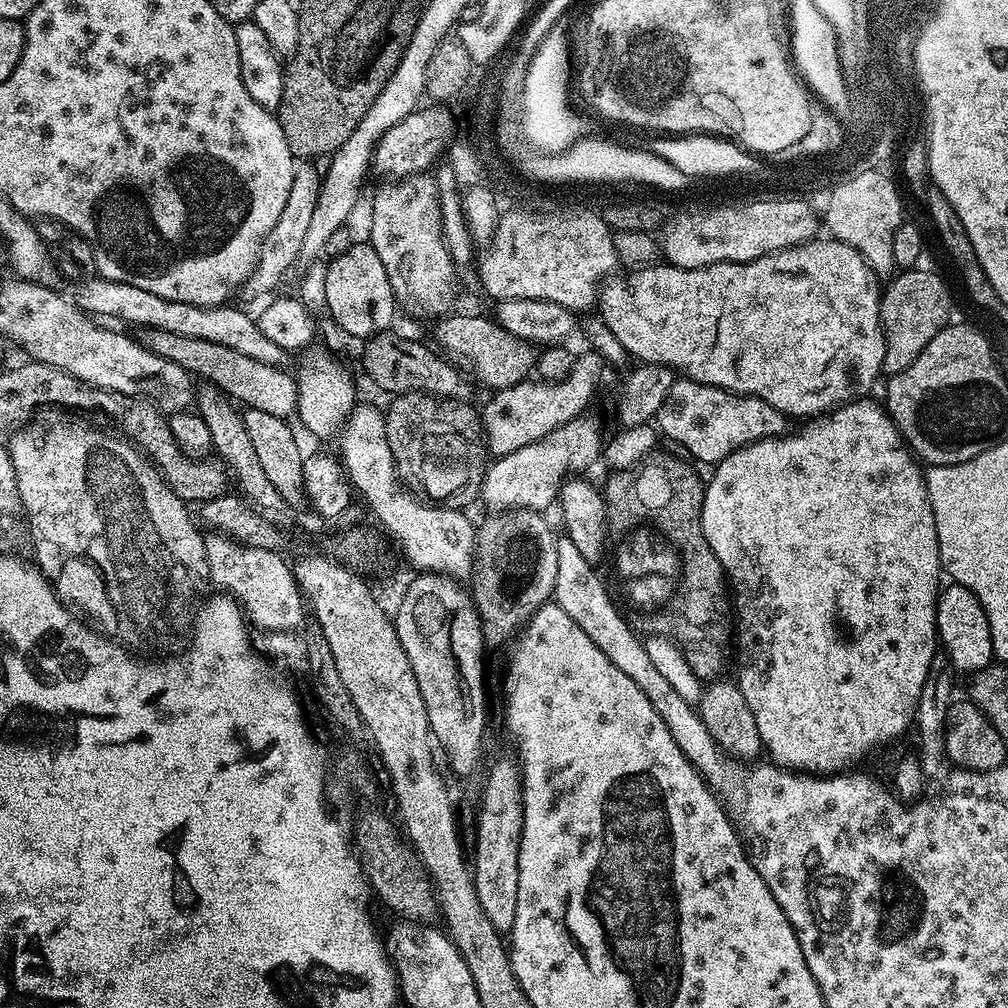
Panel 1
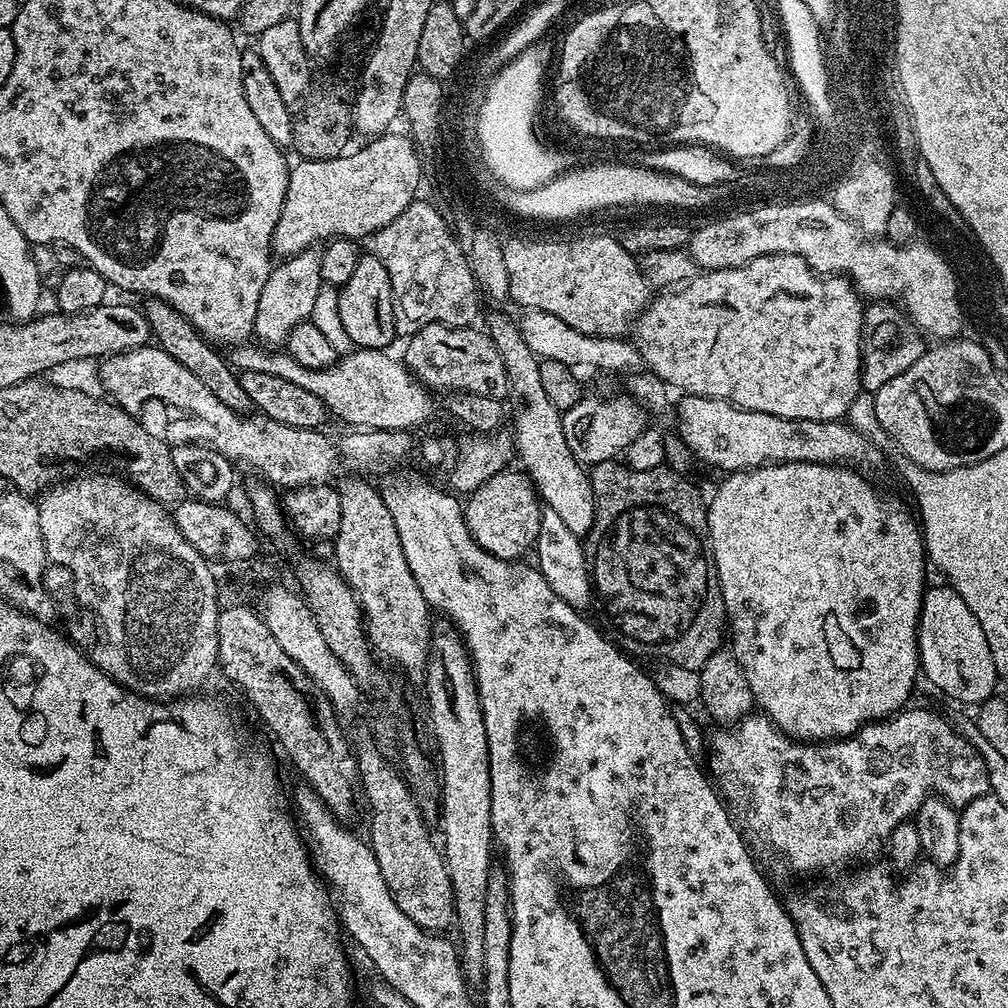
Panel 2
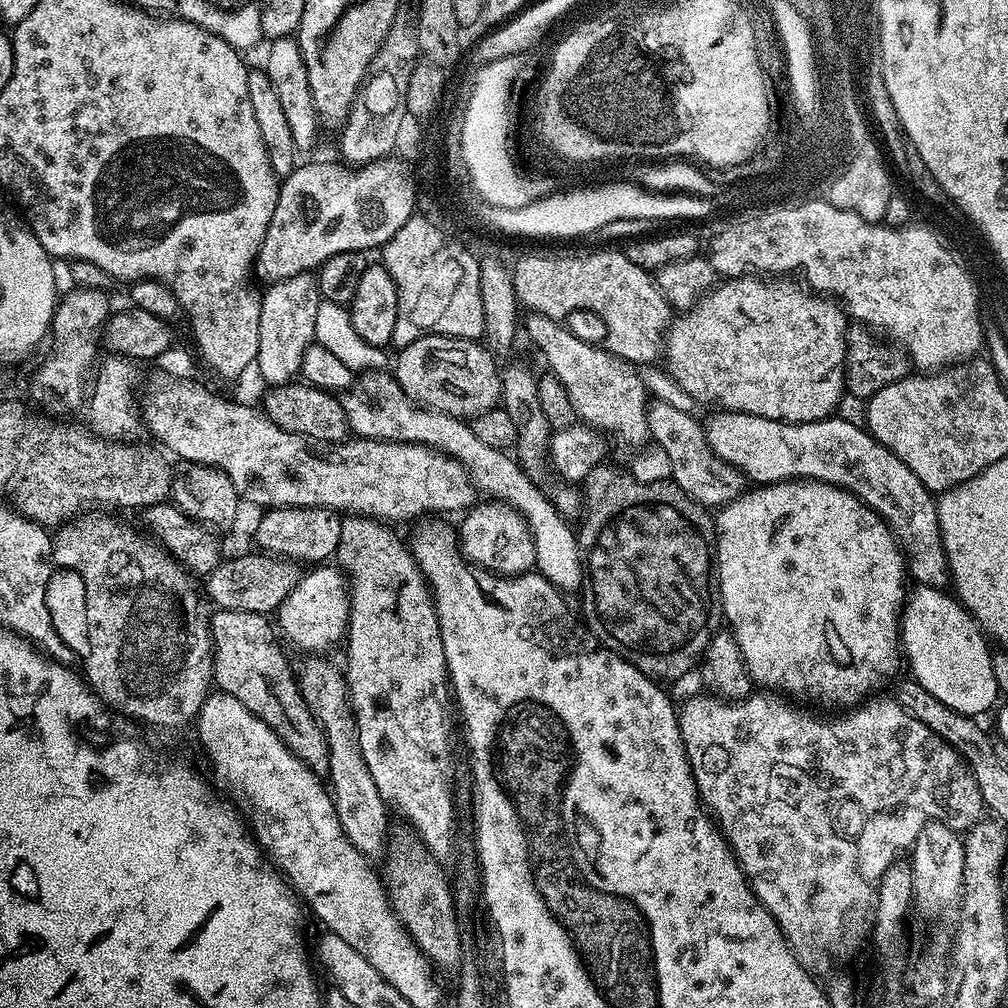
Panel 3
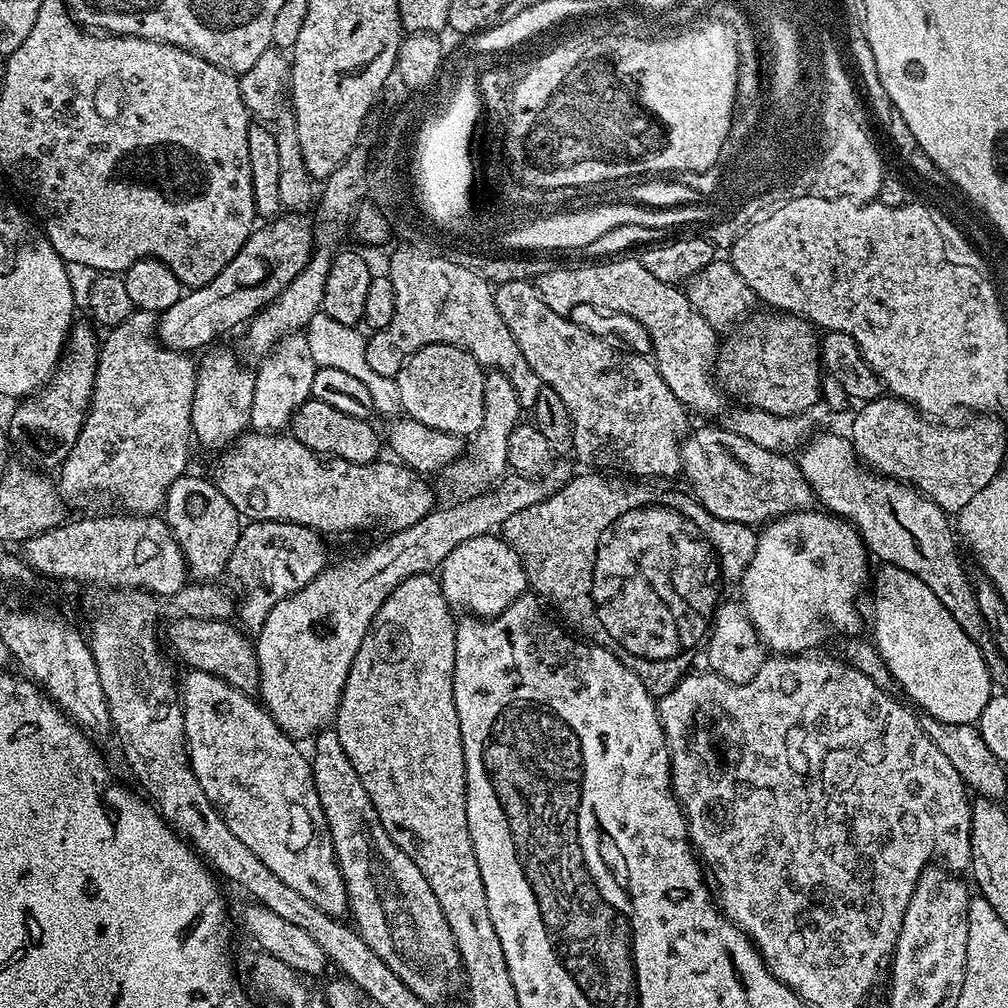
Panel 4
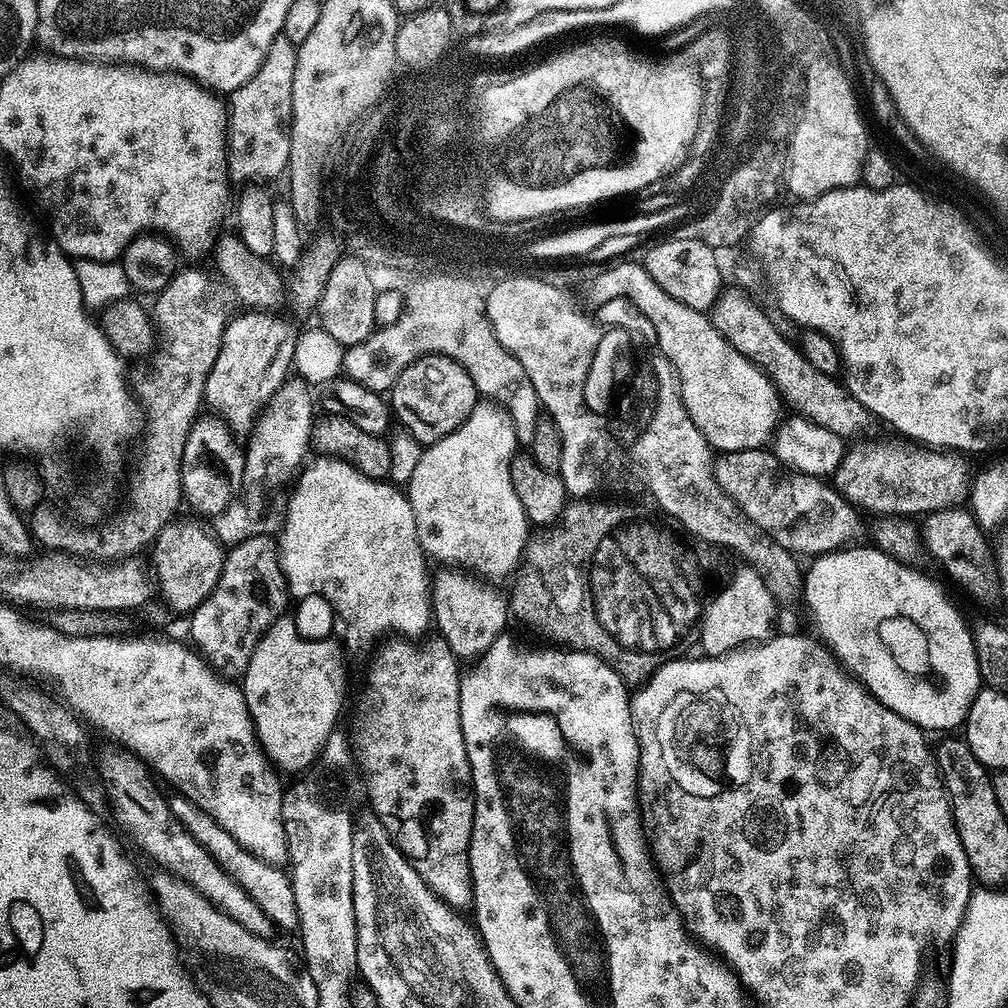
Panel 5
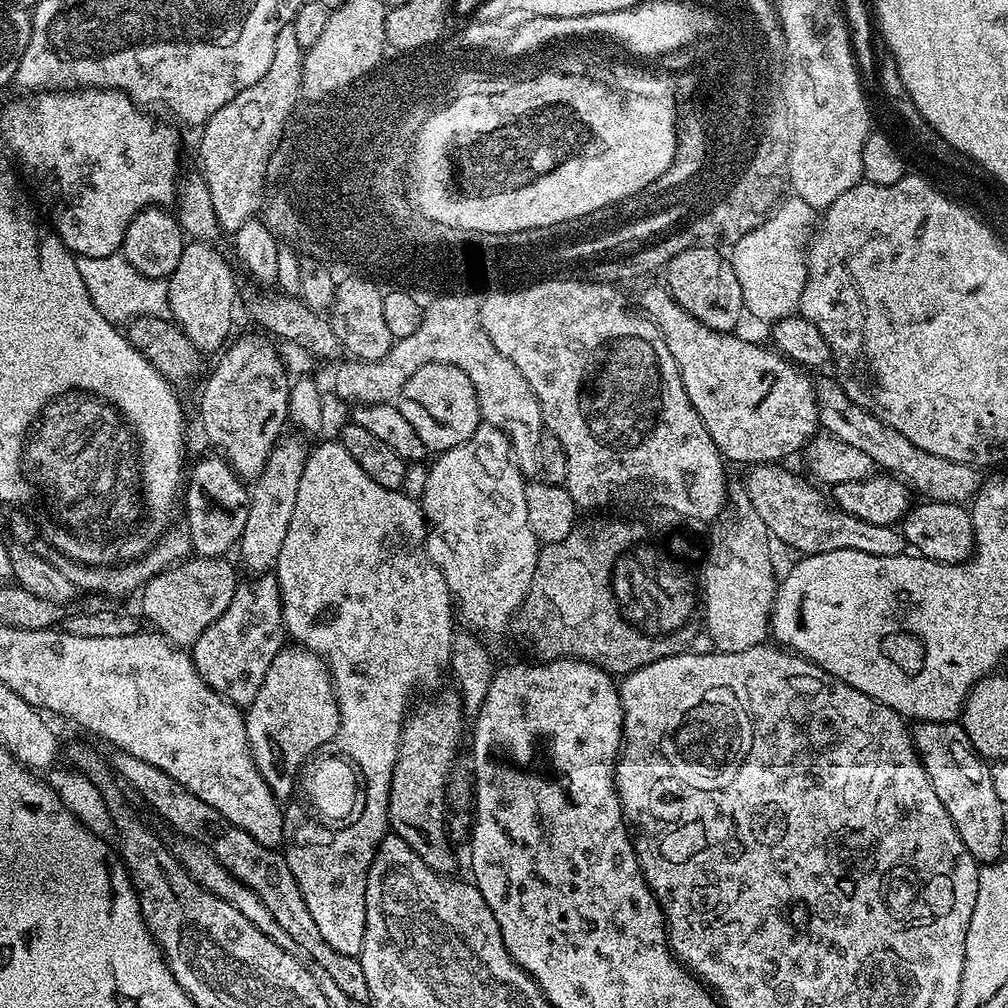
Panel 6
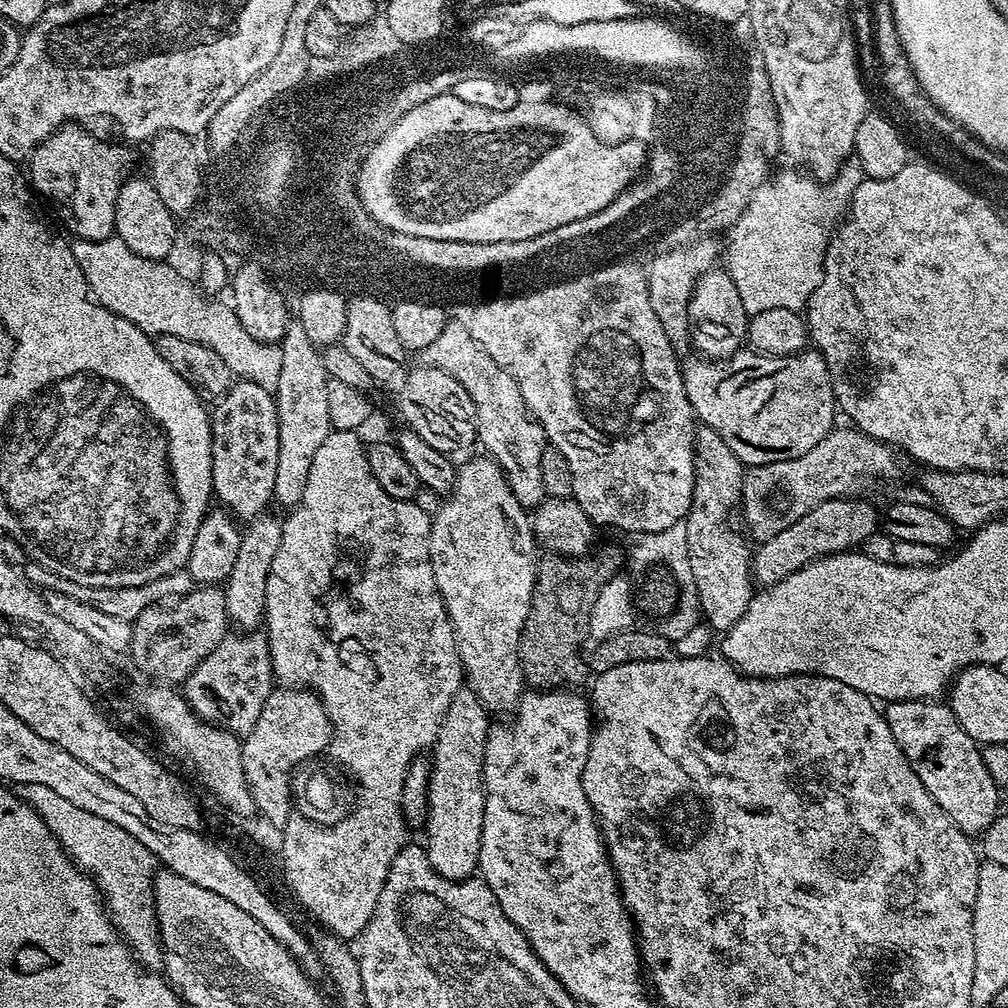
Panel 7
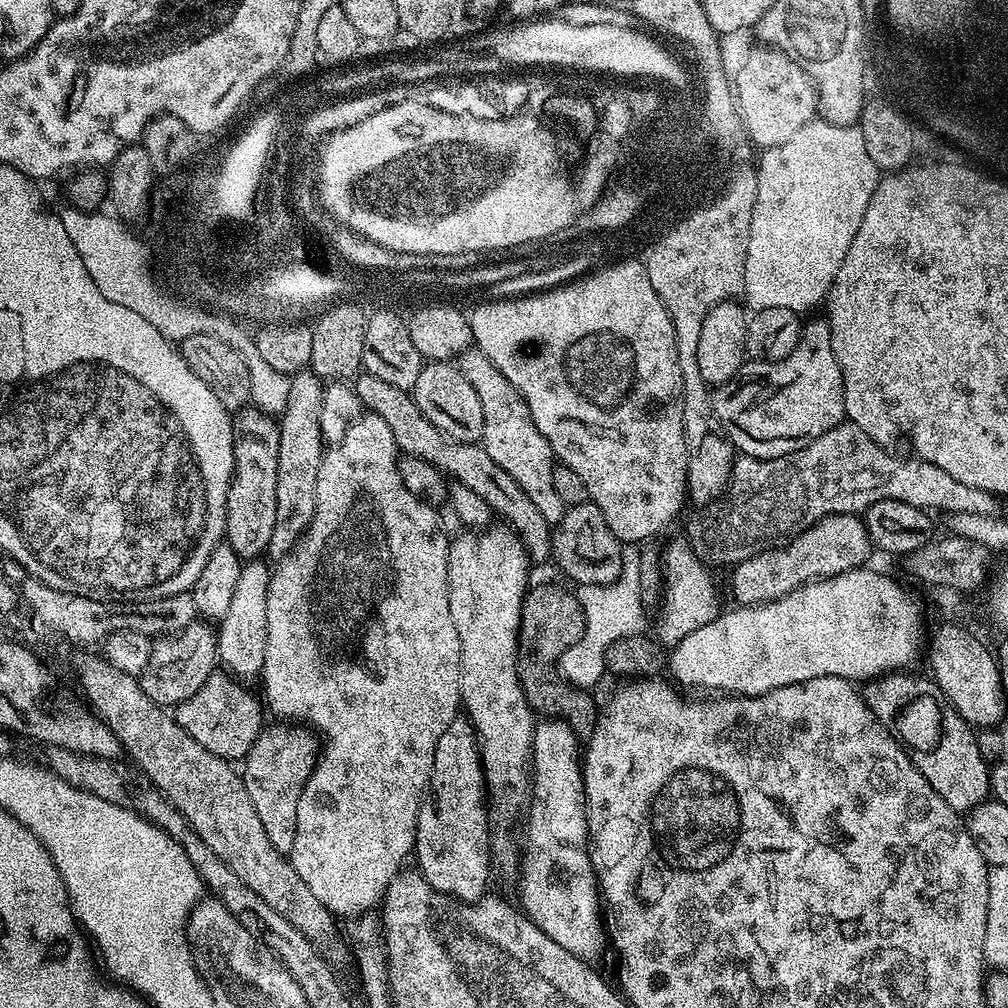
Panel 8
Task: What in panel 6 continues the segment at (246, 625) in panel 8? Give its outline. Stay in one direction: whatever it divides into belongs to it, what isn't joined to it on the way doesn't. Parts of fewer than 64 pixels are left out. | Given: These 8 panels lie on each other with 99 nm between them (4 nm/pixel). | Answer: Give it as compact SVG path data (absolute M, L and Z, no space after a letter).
M288 440L277 443L273 448L266 466L261 470L259 476L250 484L250 495L248 498L248 513L246 514L246 526L240 535L238 553L240 560L249 568L249 573L264 574L275 565L278 554L282 550L282 542L286 542L286 530L290 528L290 518L294 516L294 502L298 498L298 482L302 478L304 464L308 461L308 452L296 440Z

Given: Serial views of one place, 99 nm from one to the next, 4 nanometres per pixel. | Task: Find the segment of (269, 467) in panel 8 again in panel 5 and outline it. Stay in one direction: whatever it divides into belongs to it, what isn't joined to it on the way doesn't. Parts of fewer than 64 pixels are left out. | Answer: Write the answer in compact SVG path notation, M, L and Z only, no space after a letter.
M244 310L241 316L233 320L231 317L225 323L218 358L214 358L214 370L210 370L210 378L206 378L204 398L207 405L223 416L237 434L251 433L264 405L289 379L293 367L298 328L270 311Z

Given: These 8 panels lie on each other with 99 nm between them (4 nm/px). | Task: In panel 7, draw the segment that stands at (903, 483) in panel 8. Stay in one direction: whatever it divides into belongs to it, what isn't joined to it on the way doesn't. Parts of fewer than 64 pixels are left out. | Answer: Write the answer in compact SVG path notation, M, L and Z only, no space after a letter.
M841 426L833 427L830 434L826 434L826 438L822 438L822 442L818 442L818 446L812 447L811 450L806 450L806 454L802 454L798 458L790 458L782 462L770 462L769 464L757 464L749 467L744 473L744 481L742 482L742 494L740 495L739 507L744 508L744 520L748 523L748 528L752 531L751 539L756 542L763 542L770 539L774 534L778 534L782 530L786 530L786 526L794 526L794 522L798 522L798 518L802 518L806 514L810 514L810 510L814 510L814 506L822 506L822 502L830 502L831 500L843 500L845 498L856 498L861 495L860 492L875 476L888 476L892 472L892 467L895 466L896 460L892 457L893 449L889 445L872 439L871 436L865 436L859 428L855 426L847 426L848 428L840 428Z

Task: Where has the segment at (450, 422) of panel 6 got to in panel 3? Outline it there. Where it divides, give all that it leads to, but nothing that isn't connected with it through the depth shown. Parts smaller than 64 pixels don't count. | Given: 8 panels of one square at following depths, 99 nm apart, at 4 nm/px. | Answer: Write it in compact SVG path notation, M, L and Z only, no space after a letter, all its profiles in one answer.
M423 336L410 342L410 346L399 349L397 356L400 357L397 360L395 357L394 375L413 404L431 408L433 412L445 412L461 418L475 418L501 403L502 374L483 343L463 340L457 336Z

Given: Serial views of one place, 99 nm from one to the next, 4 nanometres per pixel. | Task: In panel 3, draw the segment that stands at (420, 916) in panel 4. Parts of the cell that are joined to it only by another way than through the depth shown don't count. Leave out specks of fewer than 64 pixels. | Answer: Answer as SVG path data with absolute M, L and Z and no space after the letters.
M320 660L308 665L304 673L298 676L300 693L310 706L314 718L324 731L328 747L327 783L330 785L334 810L338 814L338 822L342 822L342 830L346 838L350 838L353 846L366 857L375 858L384 848L388 840L388 816L390 809L384 803L382 794L378 794L378 786L374 786L374 778L370 778L370 770L366 770L366 758L362 758L362 750L358 746L358 730L356 719L352 713L352 703L348 697L348 683L339 667L326 664Z

